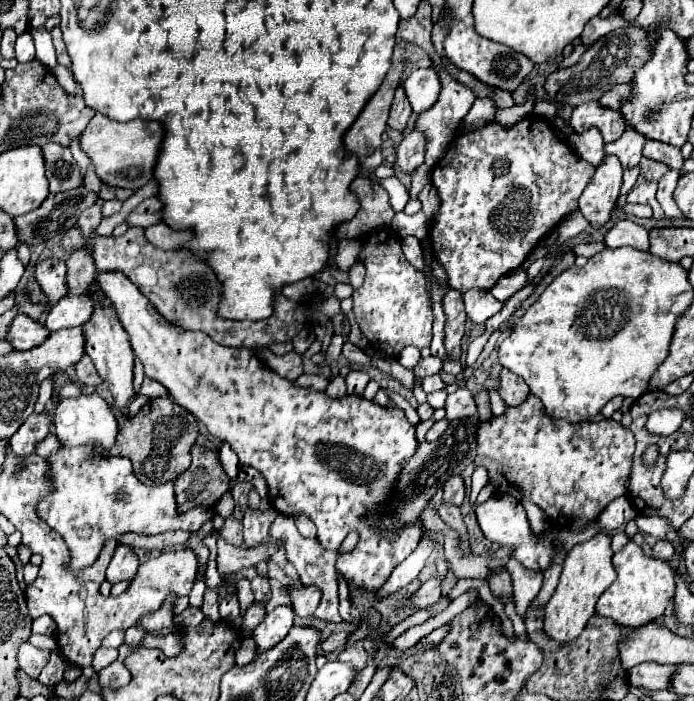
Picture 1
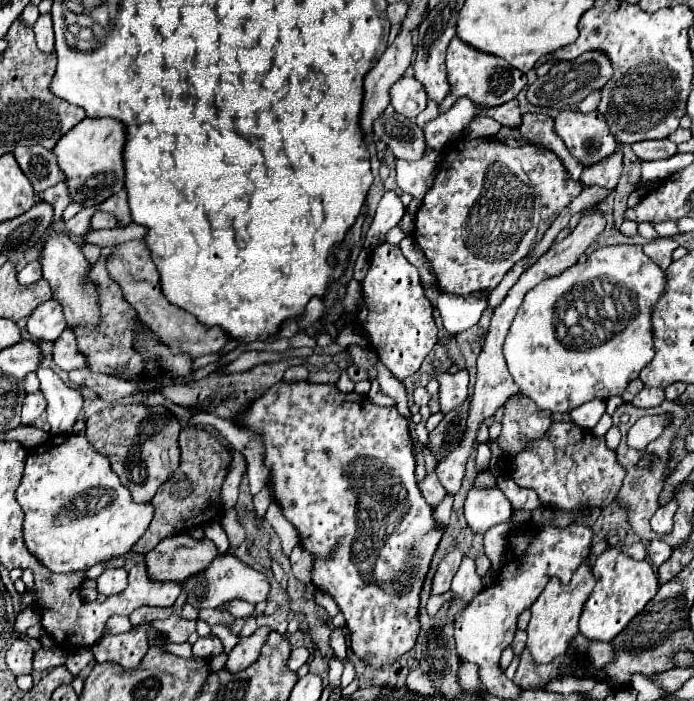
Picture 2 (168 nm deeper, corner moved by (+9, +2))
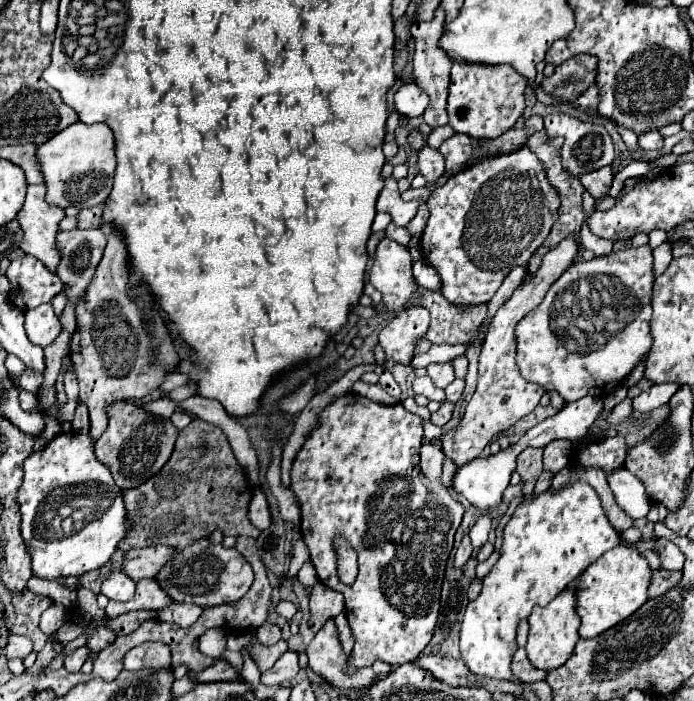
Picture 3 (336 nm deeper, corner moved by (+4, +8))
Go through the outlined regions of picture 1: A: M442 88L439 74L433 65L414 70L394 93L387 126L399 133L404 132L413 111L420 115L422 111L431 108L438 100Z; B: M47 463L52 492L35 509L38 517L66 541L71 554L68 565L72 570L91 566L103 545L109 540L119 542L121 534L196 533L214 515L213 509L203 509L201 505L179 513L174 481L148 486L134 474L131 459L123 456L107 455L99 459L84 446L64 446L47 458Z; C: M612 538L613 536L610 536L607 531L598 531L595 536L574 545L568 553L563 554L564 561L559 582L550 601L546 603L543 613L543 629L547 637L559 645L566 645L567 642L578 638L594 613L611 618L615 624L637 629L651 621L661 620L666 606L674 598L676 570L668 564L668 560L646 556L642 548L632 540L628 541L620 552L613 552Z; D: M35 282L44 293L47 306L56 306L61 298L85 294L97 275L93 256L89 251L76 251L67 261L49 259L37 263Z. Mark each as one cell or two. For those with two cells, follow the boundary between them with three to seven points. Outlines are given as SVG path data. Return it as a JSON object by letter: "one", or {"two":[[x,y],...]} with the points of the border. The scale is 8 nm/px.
{"A":{"two":[[400,86],[404,90],[412,111]]},"B":"one","C":{"two":[[615,552],[611,564],[616,577],[597,598],[595,612]]},"D":{"two":[[66,261],[66,281],[69,294]]}}

